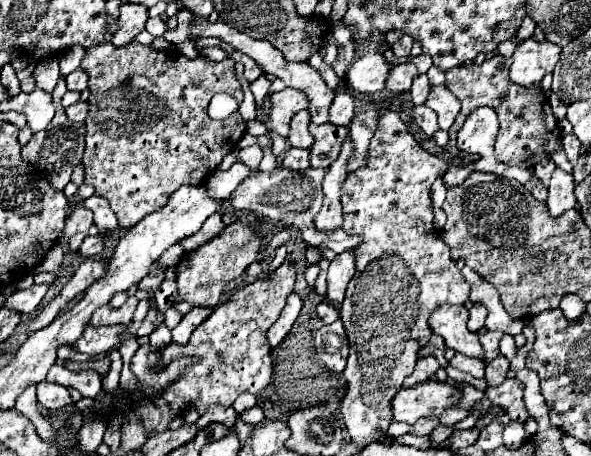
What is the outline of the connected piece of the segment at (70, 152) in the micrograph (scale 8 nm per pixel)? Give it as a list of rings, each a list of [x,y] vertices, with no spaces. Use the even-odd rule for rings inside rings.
[[[60,77],[54,93],[52,93],[52,103],[56,107],[56,115],[50,121],[48,129],[38,131],[36,135],[32,135],[30,143],[26,147],[22,147],[22,159],[26,159],[48,183],[54,191],[62,191],[68,183],[70,183],[70,175],[74,171],[74,167],[78,163],[82,163],[82,155],[84,155],[84,125],[82,123],[70,123],[66,119],[64,107],[62,107],[62,95],[66,93],[66,81],[64,77]]]

